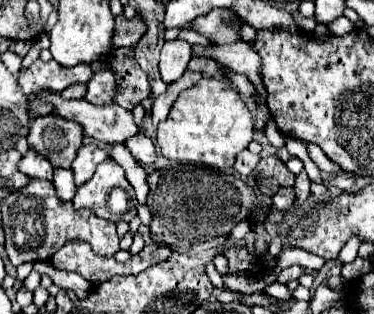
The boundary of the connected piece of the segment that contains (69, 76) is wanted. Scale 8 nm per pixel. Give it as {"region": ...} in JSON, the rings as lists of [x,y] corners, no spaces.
{"region":[[[54,59],[44,63],[44,61],[34,61],[28,69],[22,69],[18,73],[18,83],[24,91],[24,95],[38,95],[44,89],[46,91],[64,91],[66,87],[74,83],[88,83],[92,77],[92,67],[90,65],[76,65],[76,67],[60,67]]]}

